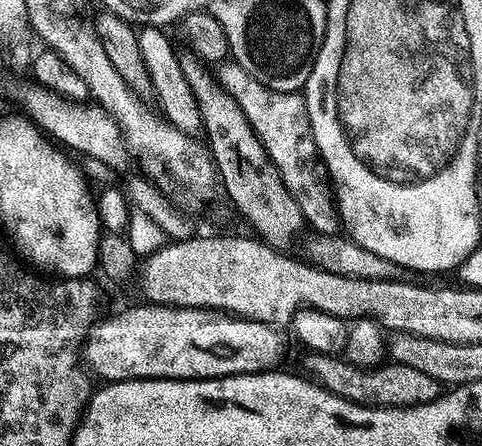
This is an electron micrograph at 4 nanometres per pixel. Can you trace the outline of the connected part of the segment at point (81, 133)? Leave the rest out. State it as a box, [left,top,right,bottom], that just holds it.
[19,82,129,170]

